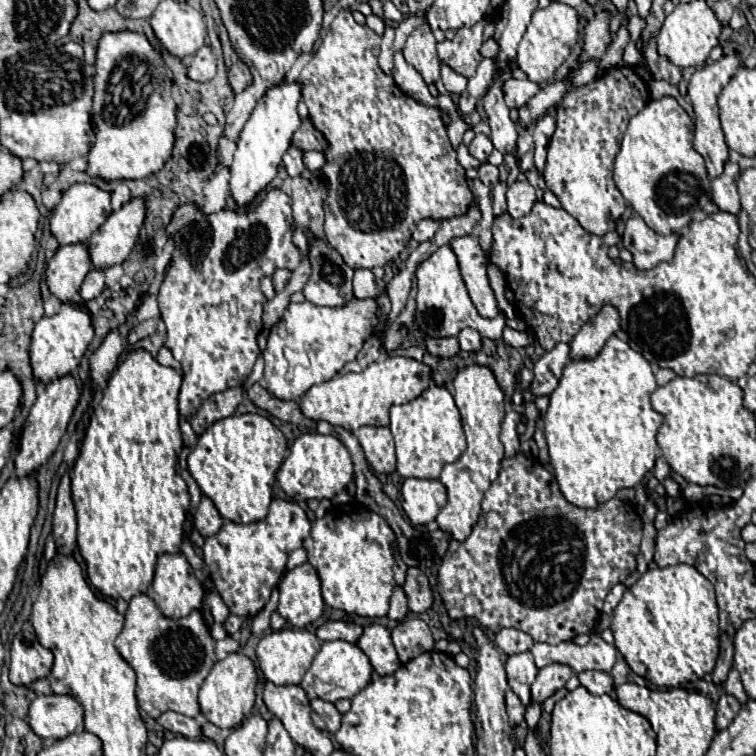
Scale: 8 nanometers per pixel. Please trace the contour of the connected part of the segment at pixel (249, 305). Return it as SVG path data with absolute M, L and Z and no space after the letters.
M271 187L265 199L247 213L221 209L207 215L197 203L185 203L167 225L173 253L159 289L159 309L167 325L165 345L183 367L179 413L187 419L209 395L241 387L259 357L257 335L267 301L259 281L277 269L297 269L303 259L293 243L291 203L285 191Z

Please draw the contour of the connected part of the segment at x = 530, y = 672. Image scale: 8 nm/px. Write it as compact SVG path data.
M531 651L511 655L505 661L505 671L507 671L509 687L519 695L523 705L529 705L529 701L531 701L529 689L531 689L531 683L535 681L535 677L537 677L537 667L535 667Z

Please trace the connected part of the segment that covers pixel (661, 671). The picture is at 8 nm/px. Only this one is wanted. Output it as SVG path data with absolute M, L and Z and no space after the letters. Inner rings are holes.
M691 565L649 569L625 591L611 621L615 647L627 665L657 687L679 687L709 675L719 657L719 617L713 585Z

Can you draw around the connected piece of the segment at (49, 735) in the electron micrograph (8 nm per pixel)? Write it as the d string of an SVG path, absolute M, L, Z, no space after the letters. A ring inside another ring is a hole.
M37 695L29 707L29 725L41 739L65 739L83 725L83 709L73 697Z

